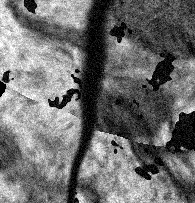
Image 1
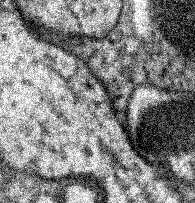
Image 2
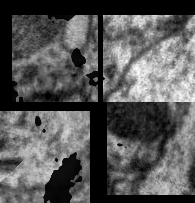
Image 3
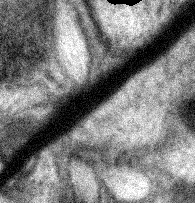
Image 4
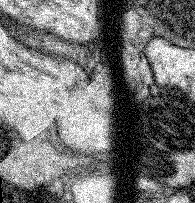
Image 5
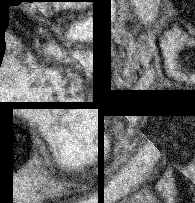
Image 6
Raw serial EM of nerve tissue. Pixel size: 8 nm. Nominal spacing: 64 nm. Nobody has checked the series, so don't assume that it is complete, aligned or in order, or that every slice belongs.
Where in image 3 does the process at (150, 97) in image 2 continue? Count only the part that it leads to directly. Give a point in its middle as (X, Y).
(135, 115)

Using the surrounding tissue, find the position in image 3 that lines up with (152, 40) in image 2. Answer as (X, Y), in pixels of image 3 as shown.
(67, 43)

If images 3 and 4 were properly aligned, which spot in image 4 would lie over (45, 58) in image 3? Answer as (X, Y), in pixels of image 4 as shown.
(46, 85)

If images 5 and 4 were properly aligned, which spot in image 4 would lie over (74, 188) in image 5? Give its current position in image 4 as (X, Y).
(147, 180)

